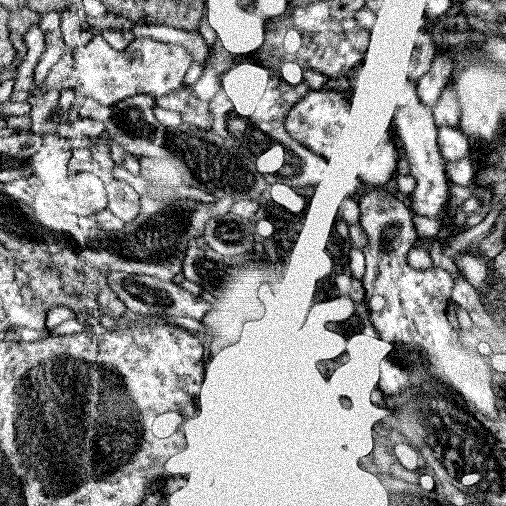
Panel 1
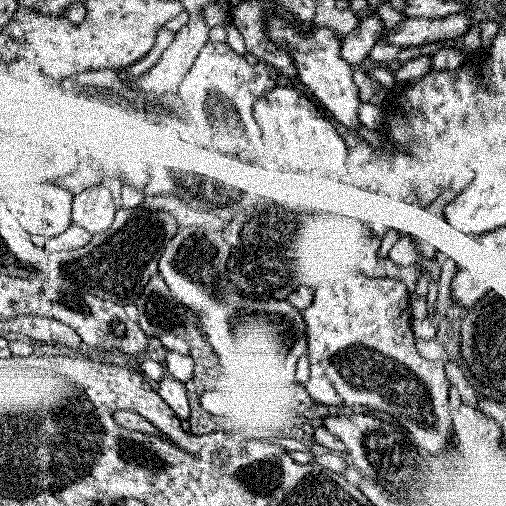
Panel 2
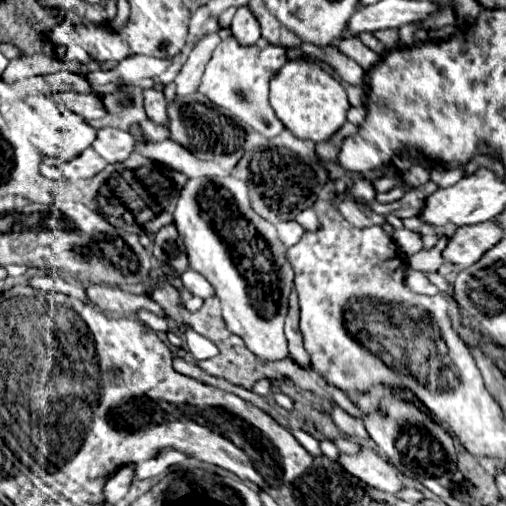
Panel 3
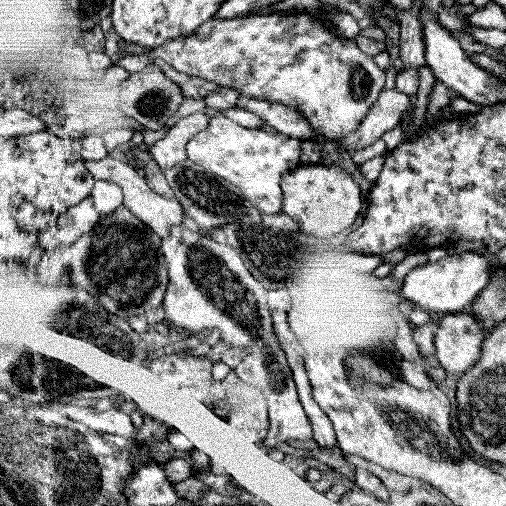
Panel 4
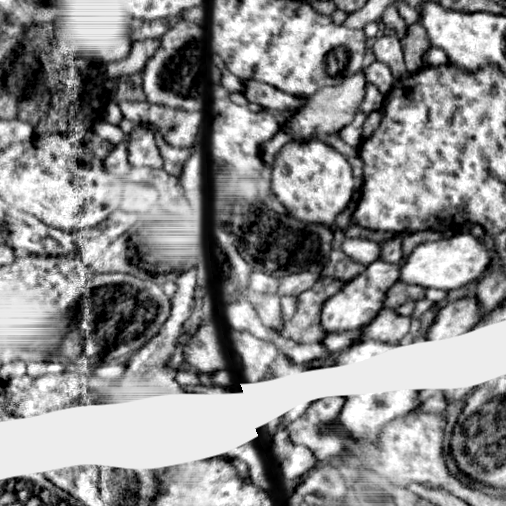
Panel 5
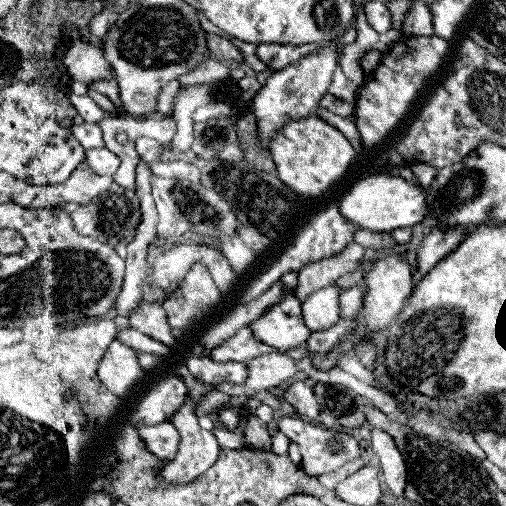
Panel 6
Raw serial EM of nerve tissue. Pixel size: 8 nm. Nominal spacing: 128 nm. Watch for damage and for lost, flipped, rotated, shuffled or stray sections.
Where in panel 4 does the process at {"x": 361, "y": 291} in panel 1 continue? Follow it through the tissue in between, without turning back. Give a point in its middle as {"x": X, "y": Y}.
{"x": 279, "y": 300}

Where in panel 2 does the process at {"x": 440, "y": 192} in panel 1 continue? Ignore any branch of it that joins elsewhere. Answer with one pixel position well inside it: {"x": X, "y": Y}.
{"x": 317, "y": 62}

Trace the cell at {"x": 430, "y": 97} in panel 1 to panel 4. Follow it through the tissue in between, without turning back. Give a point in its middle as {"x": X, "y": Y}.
{"x": 412, "y": 49}

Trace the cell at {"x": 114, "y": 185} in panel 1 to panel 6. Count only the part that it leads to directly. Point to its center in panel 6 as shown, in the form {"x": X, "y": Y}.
{"x": 101, "y": 160}

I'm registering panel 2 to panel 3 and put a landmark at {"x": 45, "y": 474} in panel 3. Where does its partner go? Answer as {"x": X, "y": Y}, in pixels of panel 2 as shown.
{"x": 49, "y": 489}

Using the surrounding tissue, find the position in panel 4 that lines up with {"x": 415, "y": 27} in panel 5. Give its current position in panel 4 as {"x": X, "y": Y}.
{"x": 432, "y": 67}

